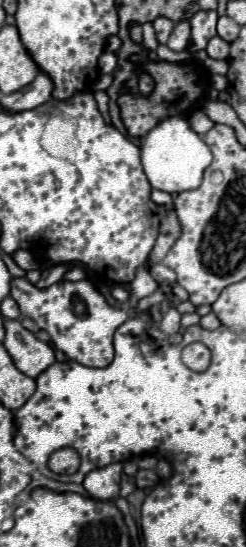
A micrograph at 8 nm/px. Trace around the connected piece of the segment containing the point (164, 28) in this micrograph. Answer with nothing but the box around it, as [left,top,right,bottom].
[153,16,175,44]

